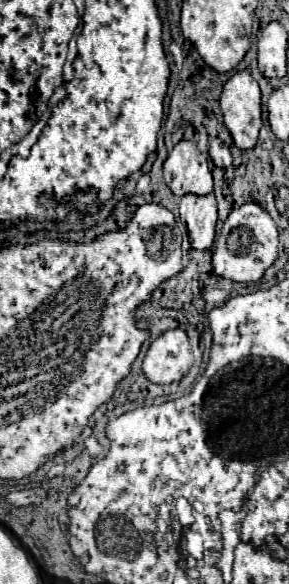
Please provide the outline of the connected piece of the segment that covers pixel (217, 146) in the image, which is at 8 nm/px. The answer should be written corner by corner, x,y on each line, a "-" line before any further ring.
213,138
209,142
209,156
211,156
213,164
219,166
219,168
229,168
231,162
233,162
233,156
229,152
229,146
225,142
221,142
219,138

